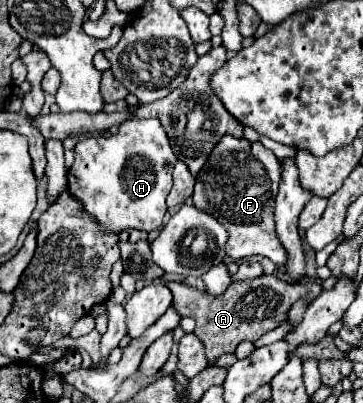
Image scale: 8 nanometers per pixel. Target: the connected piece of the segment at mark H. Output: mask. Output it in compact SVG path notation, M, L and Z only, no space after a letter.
M156 118L148 120L126 120L120 130L112 136L90 136L80 140L74 148L74 166L68 170L68 192L82 204L82 208L100 224L108 234L118 234L128 228L152 232L164 222L166 196L172 188L172 168L178 162L170 140Z

